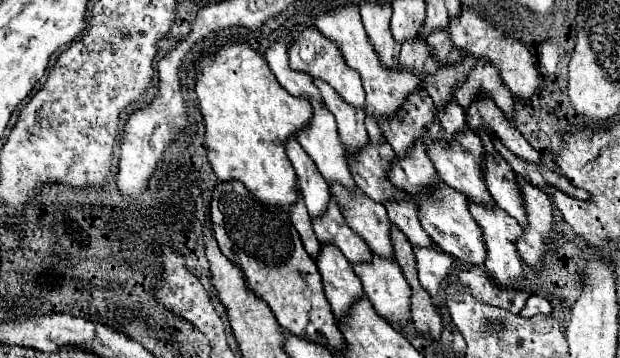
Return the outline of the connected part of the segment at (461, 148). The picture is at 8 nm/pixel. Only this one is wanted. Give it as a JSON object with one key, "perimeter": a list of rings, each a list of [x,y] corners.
{"perimeter":[[[466,130],[464,136],[460,134],[458,140],[448,142],[448,144],[442,144],[442,142],[438,144],[432,140],[424,140],[424,144],[426,144],[430,160],[438,168],[438,174],[446,186],[462,192],[468,200],[474,200],[476,204],[486,204],[486,208],[492,208],[496,204],[494,198],[490,196],[490,192],[486,192],[486,182],[484,182],[484,174],[482,174],[482,164],[486,160],[486,156],[484,156],[486,152],[484,152],[480,138],[472,130]]]}

